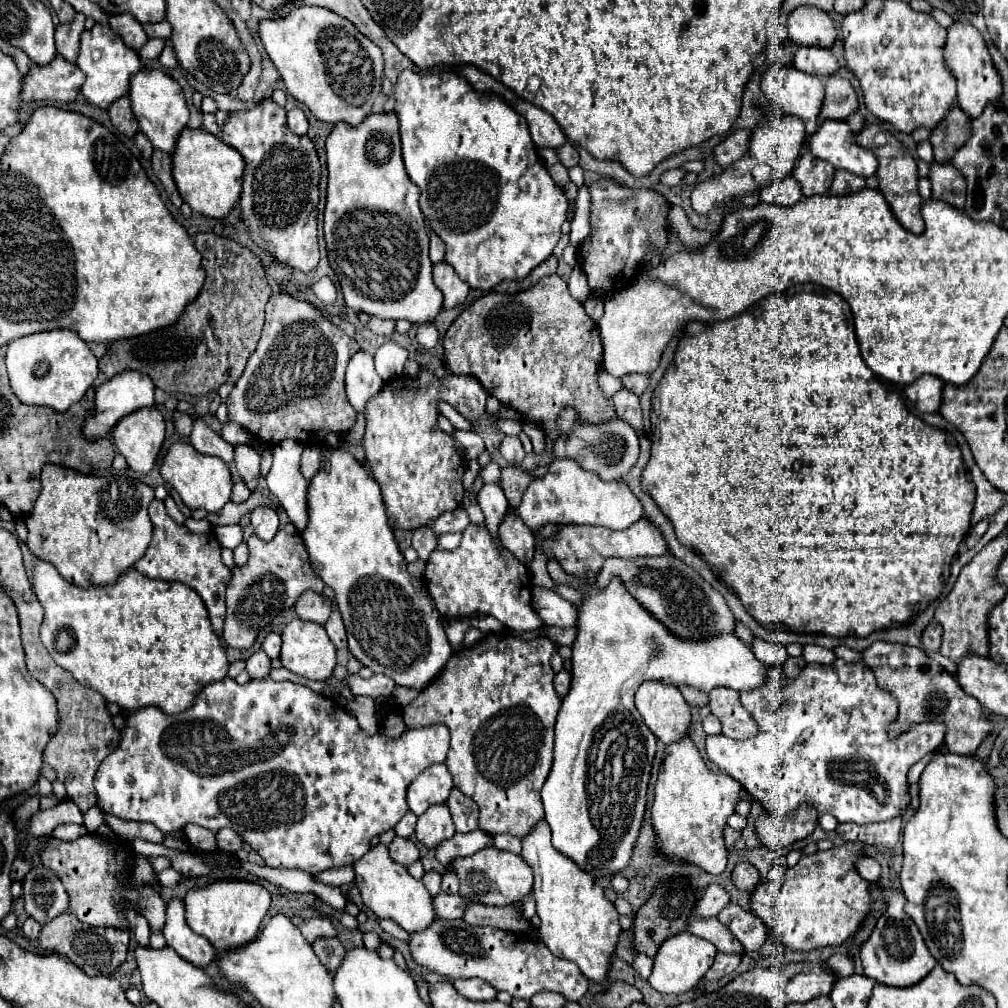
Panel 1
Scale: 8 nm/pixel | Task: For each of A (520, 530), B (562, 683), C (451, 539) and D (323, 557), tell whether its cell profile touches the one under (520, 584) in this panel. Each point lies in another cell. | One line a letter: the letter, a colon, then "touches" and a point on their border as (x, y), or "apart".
A: touches (513, 554)
B: apart
C: touches (453, 548)
D: touches (432, 599)

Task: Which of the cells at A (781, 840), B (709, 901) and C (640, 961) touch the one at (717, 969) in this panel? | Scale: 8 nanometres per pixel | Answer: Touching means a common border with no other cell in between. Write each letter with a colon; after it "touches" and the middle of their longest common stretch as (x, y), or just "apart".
A: apart
B: apart
C: apart

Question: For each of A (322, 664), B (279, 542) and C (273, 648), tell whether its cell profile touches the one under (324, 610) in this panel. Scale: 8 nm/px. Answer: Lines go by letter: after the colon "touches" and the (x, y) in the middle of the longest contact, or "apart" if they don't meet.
A: touches (311, 620)
B: touches (306, 590)
C: apart

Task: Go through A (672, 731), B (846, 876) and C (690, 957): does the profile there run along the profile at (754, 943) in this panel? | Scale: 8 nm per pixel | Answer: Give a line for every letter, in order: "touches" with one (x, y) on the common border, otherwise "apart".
A: apart
B: touches (760, 919)
C: apart

